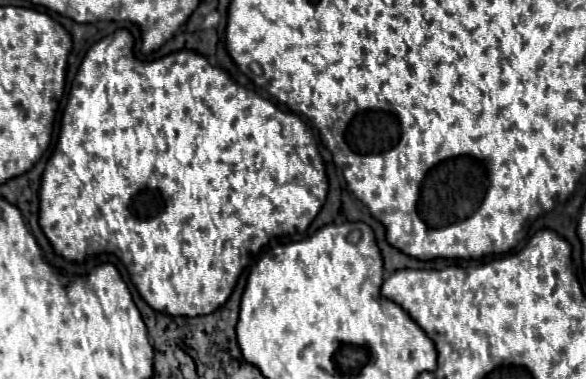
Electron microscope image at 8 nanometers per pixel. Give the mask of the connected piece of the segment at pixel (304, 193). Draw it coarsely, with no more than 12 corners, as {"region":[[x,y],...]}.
{"region":[[88,50],[42,174],[54,252],[214,312],[328,178],[194,50]]}

